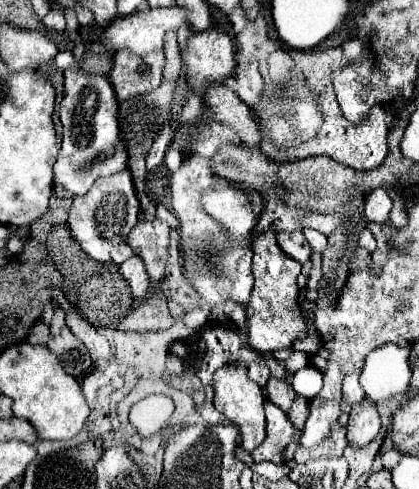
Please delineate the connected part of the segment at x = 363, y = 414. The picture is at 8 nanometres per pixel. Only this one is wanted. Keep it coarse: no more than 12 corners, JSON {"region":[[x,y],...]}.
{"region":[[369,399],[349,413],[347,441],[369,445],[381,429],[377,405]]}

